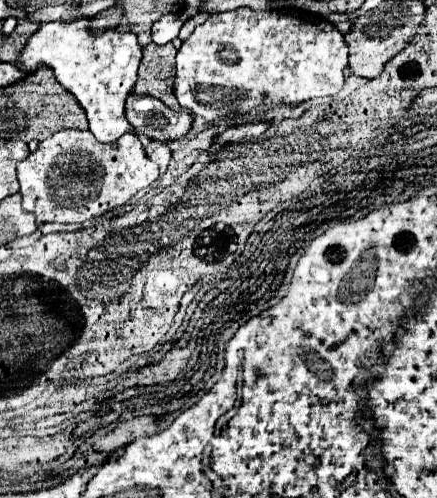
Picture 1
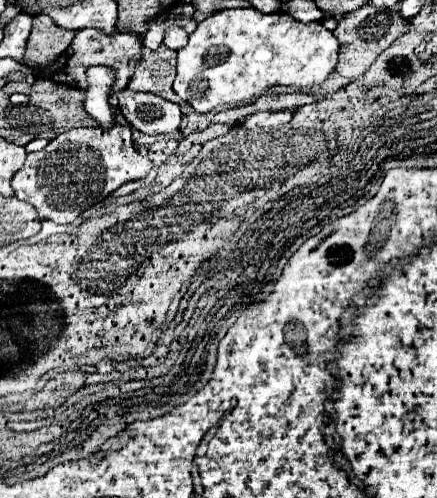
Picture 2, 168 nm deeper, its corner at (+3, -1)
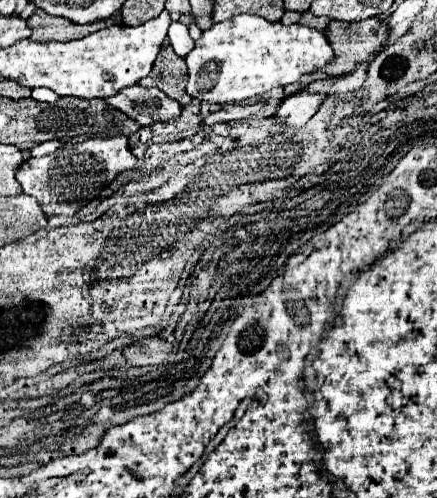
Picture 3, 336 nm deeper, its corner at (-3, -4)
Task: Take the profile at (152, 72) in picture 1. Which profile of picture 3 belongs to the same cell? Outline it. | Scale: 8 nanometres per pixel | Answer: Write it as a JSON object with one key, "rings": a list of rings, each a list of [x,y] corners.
{"rings":[[[168,47],[158,59],[154,61],[154,67],[146,79],[140,79],[138,83],[142,87],[158,87],[168,97],[176,99],[182,107],[192,101],[192,97],[186,93],[186,63],[184,57],[178,57],[172,47]]]}

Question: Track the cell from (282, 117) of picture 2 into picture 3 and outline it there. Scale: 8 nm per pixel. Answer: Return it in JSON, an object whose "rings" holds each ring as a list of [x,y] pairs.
{"rings":[[[294,93],[290,97],[286,97],[274,119],[280,121],[282,125],[288,125],[288,127],[302,127],[310,121],[310,117],[318,111],[320,103],[324,101],[322,95],[312,95],[312,93]]]}

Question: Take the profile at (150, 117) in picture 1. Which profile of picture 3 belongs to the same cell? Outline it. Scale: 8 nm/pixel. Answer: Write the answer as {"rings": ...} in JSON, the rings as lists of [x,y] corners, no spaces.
{"rings":[[[140,85],[122,89],[118,95],[108,97],[106,103],[116,107],[136,123],[140,123],[140,127],[178,119],[182,109],[178,101],[170,99],[160,89],[144,89]]]}

